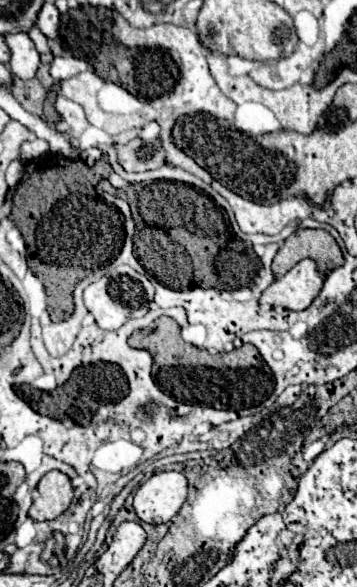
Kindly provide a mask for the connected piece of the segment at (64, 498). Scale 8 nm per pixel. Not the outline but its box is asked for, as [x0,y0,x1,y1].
[30,469,74,521]

